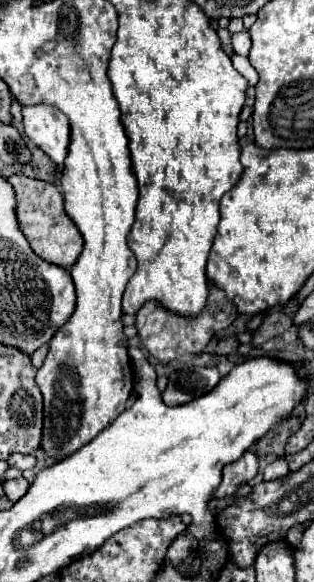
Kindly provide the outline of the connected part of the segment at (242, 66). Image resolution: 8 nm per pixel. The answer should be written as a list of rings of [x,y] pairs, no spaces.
[[[232,55],[232,63],[234,63],[236,71],[248,79],[248,83],[250,83],[250,85],[256,85],[256,83],[258,83],[258,73],[256,73],[256,69],[250,65],[248,57]]]

